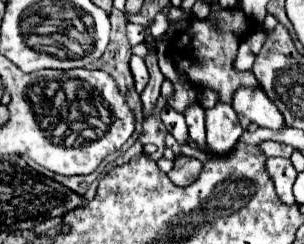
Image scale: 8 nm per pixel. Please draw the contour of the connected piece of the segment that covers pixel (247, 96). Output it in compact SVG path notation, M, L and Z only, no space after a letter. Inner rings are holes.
M257 86L257 88L239 88L237 94L233 94L231 104L233 104L237 114L247 116L251 122L259 124L261 128L271 128L271 130L285 128L285 120L281 118L281 112L265 96L261 86Z

